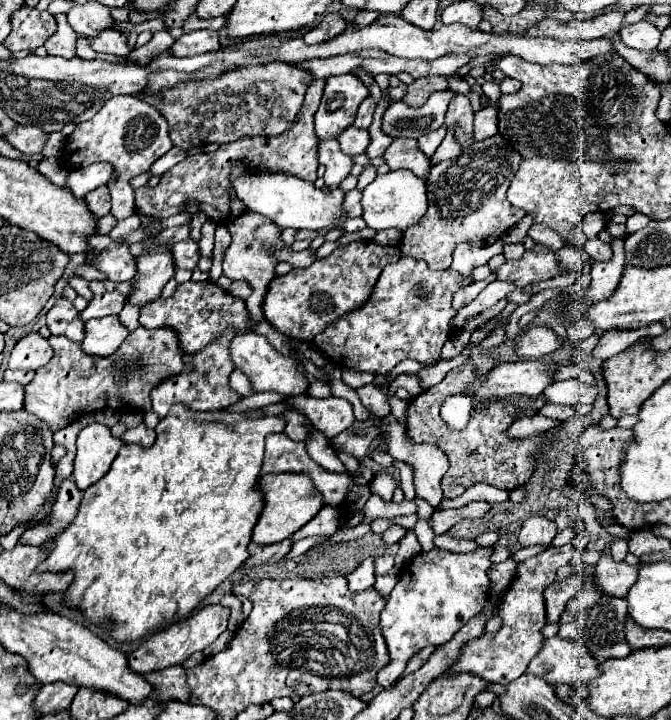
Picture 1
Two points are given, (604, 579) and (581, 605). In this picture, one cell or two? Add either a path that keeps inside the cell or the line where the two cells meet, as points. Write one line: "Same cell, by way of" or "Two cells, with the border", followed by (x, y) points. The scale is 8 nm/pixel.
Two cells, with the border (595, 588), (598, 590), (598, 592), (600, 592), (600, 594), (608, 595), (610, 598), (624, 598)

